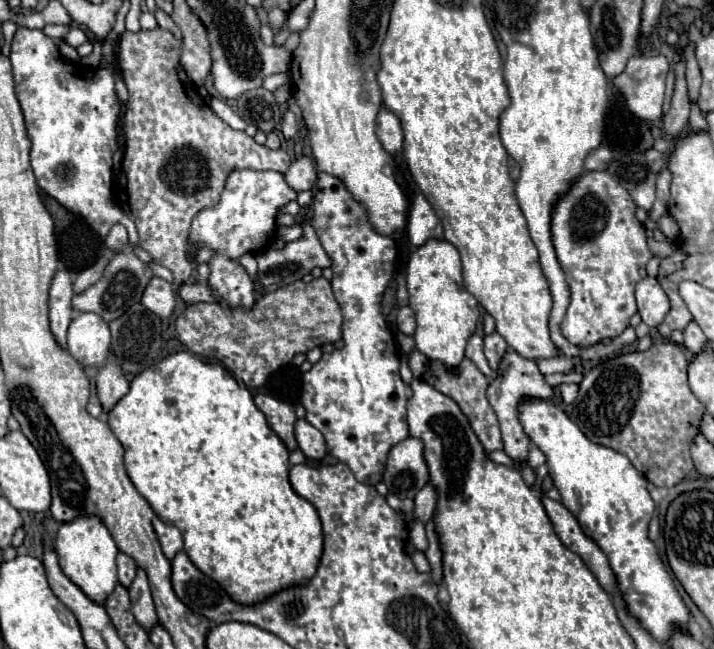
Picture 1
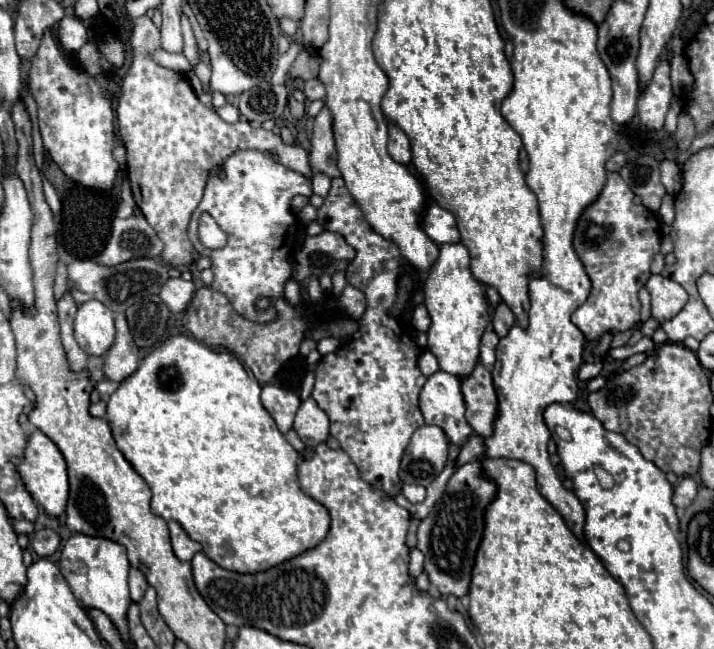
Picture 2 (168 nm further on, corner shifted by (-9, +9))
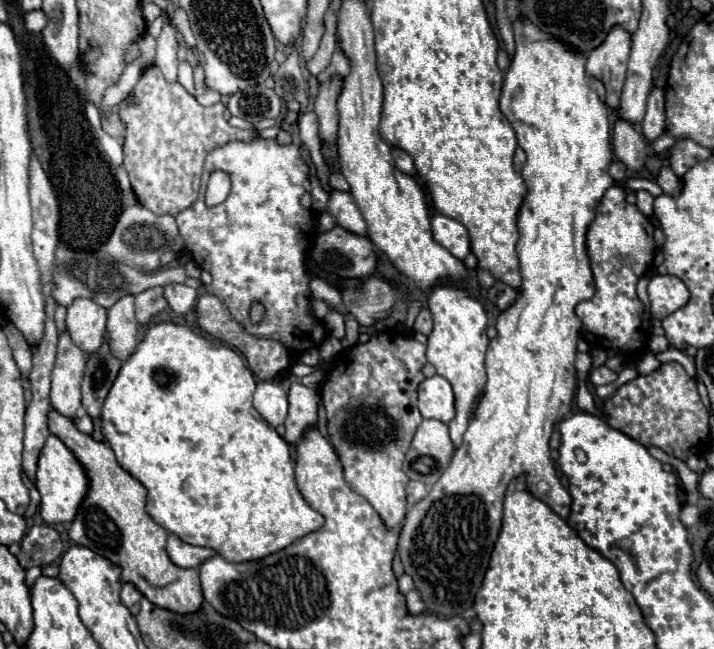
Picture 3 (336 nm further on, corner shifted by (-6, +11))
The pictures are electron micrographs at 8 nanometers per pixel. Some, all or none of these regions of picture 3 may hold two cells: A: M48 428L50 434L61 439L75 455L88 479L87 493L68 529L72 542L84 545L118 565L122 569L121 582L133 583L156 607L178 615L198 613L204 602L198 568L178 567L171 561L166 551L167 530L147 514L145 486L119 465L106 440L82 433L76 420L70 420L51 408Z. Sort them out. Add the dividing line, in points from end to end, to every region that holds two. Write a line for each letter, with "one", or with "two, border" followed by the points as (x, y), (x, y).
A: one

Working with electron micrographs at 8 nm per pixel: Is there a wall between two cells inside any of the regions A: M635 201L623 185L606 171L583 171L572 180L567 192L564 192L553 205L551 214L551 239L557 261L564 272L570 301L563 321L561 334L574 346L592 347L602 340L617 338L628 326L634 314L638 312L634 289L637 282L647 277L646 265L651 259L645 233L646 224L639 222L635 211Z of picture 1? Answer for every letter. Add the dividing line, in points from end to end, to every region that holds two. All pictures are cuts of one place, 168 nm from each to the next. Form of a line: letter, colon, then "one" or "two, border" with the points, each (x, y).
A: one

